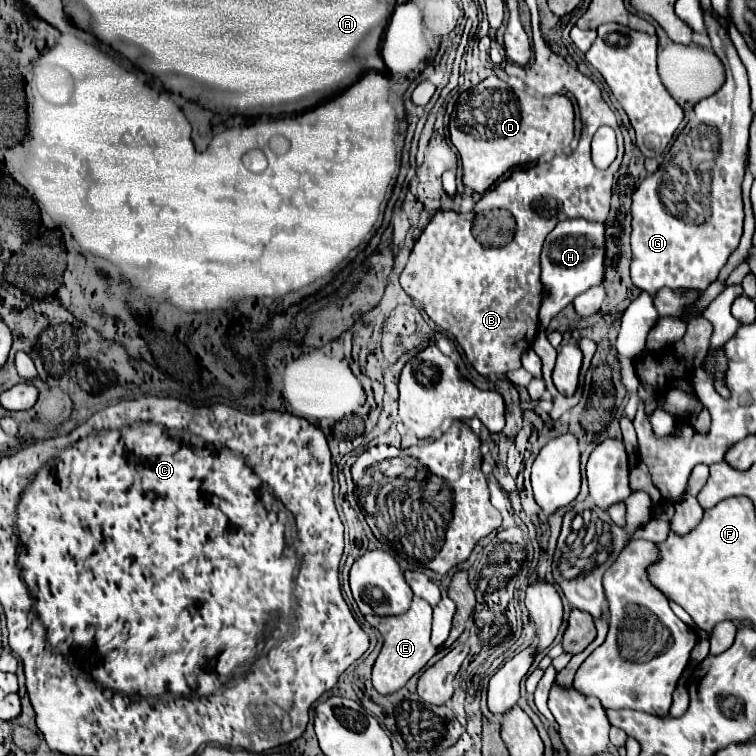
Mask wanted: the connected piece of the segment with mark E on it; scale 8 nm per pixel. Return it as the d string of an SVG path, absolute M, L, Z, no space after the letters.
M414 596L412 606L406 614L402 614L402 616L366 616L366 620L384 638L384 646L382 646L380 656L372 670L372 684L380 694L394 694L400 688L404 688L404 684L414 674L418 674L428 664L428 660L438 652L438 648L434 648L430 642L432 608L422 598Z

